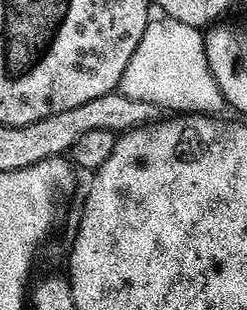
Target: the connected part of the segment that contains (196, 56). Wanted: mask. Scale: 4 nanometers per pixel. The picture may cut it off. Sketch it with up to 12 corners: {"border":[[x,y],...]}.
{"border":[[147,24],[127,100],[219,117],[227,99],[198,27]]}

